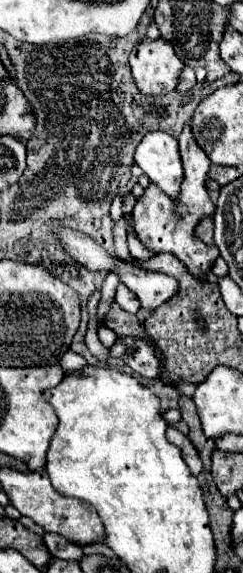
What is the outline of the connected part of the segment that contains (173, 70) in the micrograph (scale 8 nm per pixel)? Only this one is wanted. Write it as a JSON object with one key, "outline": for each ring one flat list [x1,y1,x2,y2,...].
{"outline":[[143,39,129,55,133,79,143,95,159,97,175,91,179,73,183,69,181,59,175,55,173,45,165,39]]}

